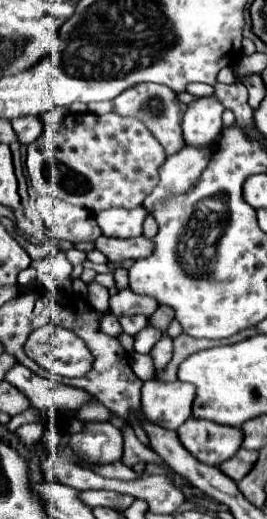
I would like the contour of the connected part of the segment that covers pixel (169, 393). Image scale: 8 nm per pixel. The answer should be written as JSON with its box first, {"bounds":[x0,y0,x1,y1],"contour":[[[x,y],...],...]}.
{"bounds":[141,381,195,429],"contour":[[[147,381],[141,389],[141,407],[149,421],[177,429],[191,417],[195,385],[183,381]]]}

